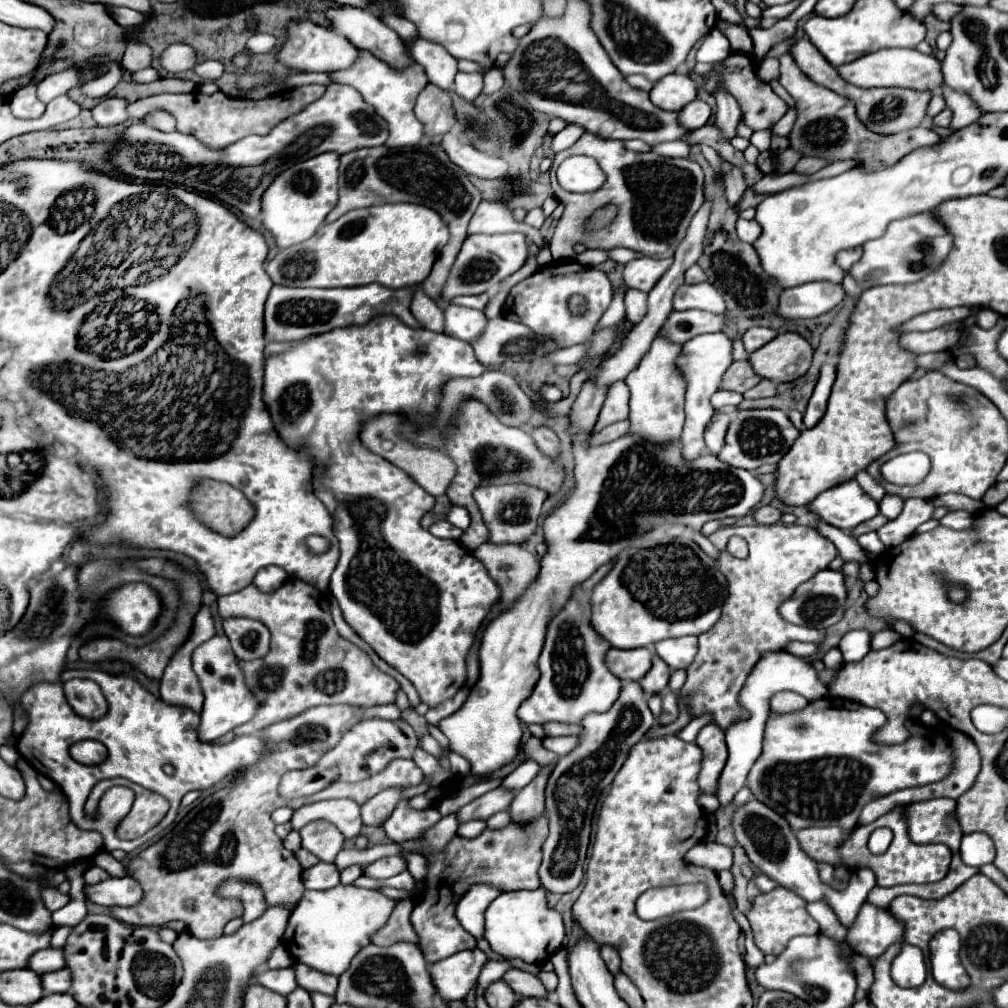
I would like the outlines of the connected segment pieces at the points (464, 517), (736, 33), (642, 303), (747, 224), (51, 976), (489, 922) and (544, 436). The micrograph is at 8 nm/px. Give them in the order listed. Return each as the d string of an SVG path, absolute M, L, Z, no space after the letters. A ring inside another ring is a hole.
M453 507L447 515L447 521L451 521L455 527L459 529L467 529L469 527L469 513L463 509L463 507Z
M719 19L715 27L729 39L733 53L743 53L743 55L753 53L753 41L751 41L745 25L737 25L737 23L729 23L729 21Z
M627 289L625 307L627 307L627 321L631 325L629 329L633 329L647 315L647 295L635 289Z
M739 219L737 221L737 235L741 241L745 243L753 243L759 235L761 235L761 225L753 219L753 221L747 221L747 219Z
M67 967L55 973L45 973L41 975L41 979L45 993L67 993L71 987L71 971Z
M539 887L535 891L507 891L501 893L485 909L485 939L491 949L507 959L521 959L525 963L543 963L545 957L553 955L565 937L565 927L561 915L549 909L545 891Z
M537 427L537 429L533 429L533 437L535 437L535 443L539 445L539 449L543 453L547 453L549 457L557 459L561 455L559 437L549 427Z

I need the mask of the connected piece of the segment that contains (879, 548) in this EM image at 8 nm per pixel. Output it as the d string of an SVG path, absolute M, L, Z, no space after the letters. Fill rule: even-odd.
M865 533L865 535L861 535L859 539L859 545L863 547L863 549L867 549L867 551L873 551L873 553L883 553L885 551L885 547L883 547L883 543L879 541L879 537L877 537L877 533Z

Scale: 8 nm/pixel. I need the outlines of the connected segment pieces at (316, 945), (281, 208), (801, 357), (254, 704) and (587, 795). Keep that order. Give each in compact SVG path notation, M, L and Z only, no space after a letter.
M339 885L327 891L305 891L299 905L293 909L283 945L295 957L317 971L340 976L363 947L371 945L371 937L387 923L397 901L371 889Z
M323 153L293 165L283 171L263 195L263 213L259 215L265 229L269 229L279 249L307 241L325 221L327 213L337 205L337 153Z
M797 333L777 335L771 343L763 345L759 351L751 353L751 367L763 379L777 383L795 381L807 373L813 357L813 347L807 339Z
M215 635L213 639L205 641L203 645L199 645L193 651L193 671L197 673L197 677L201 681L201 689L205 693L201 725L197 731L199 741L215 743L225 733L229 733L235 727L253 719L253 715L259 707L259 701L257 701L255 693L249 689L249 685L245 683L243 671L237 665L237 659L235 659L231 645L229 645L229 639L225 635L221 635L221 637Z
M627 681L619 701L605 713L589 713L583 721L579 745L561 757L549 775L545 787L545 817L549 819L549 835L543 843L543 863L539 867L541 887L549 893L569 893L583 877L583 863L591 837L591 819L599 793L611 785L613 777L627 759L631 747L645 737L655 725L655 717L647 707L647 697L637 681Z

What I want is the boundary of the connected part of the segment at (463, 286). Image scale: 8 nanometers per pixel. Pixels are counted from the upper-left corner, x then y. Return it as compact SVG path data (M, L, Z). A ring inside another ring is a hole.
M505 233L505 235L469 235L457 255L457 261L451 269L451 275L449 275L449 281L443 289L445 297L447 299L453 299L457 295L469 295L469 291L475 291L475 295L479 293L485 293L485 291L491 291L495 289L505 277L513 275L517 269L523 267L523 263L527 261L527 239L523 233Z

